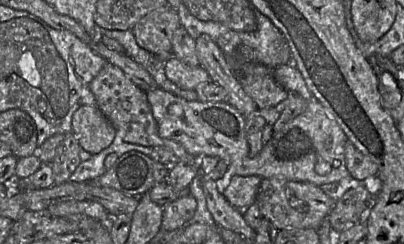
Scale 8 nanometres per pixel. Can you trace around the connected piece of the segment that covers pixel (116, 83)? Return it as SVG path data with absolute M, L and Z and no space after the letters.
M107 62L89 86L96 99L96 106L112 122L116 131L126 142L152 148L167 147L174 153L178 161L194 160L194 156L189 154L180 143L159 135L146 91L137 86L121 68Z

